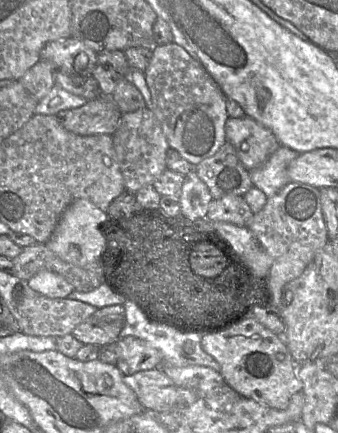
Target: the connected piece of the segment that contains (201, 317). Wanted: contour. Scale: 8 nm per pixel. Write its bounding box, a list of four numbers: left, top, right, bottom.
[102,208,268,329]

